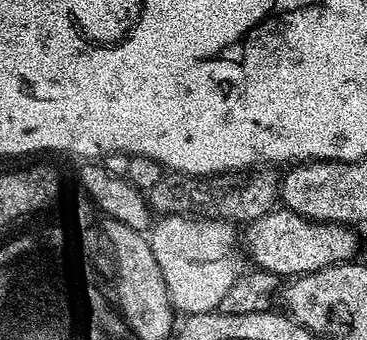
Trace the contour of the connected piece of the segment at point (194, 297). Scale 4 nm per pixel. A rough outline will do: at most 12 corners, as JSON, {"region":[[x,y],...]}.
{"region":[[173,213],[151,245],[189,315],[241,277],[237,225]]}

